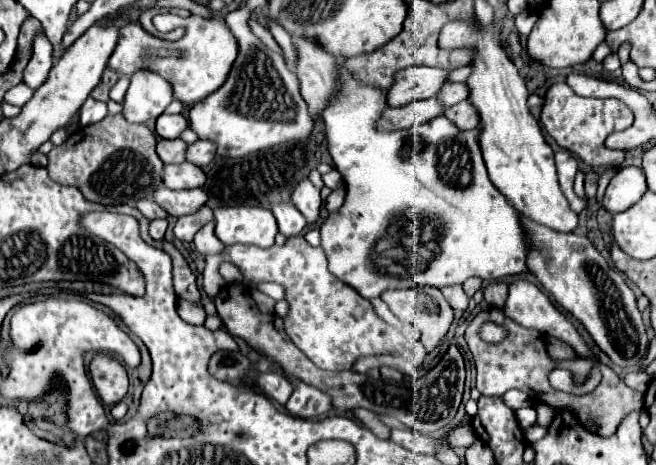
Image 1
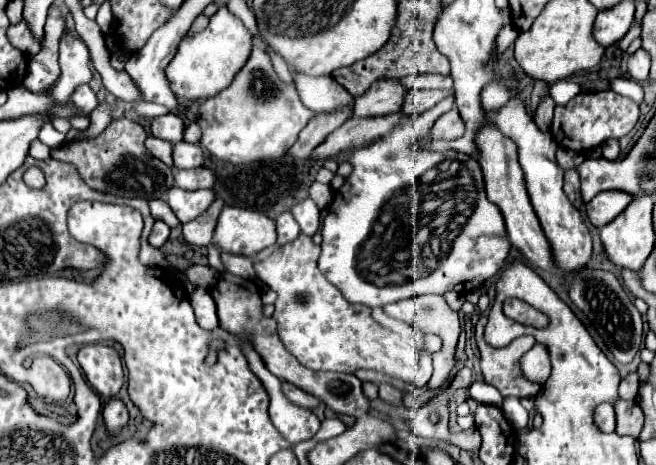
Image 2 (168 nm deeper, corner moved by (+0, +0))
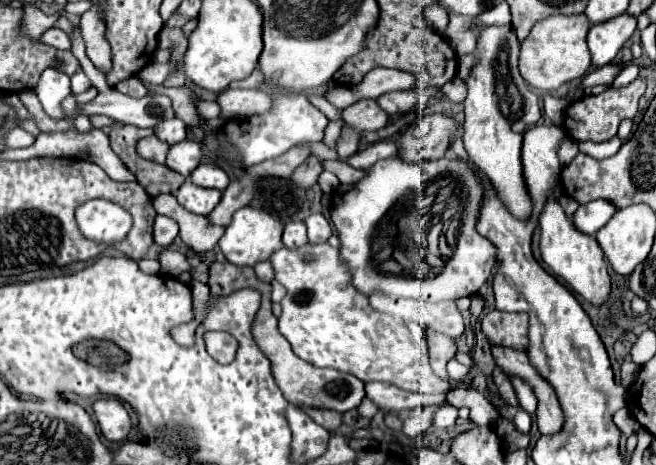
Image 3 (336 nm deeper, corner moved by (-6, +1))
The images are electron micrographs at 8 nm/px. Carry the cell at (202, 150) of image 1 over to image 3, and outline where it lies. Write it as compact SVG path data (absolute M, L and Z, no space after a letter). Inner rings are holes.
M182 140L178 144L172 144L166 156L166 168L182 174L182 176L190 176L192 170L200 164L202 152L200 146L192 140Z

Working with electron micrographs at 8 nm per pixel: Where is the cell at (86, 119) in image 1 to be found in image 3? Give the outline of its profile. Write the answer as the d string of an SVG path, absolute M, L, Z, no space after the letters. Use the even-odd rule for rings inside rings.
M80 70L80 72L76 72L74 76L72 76L72 92L74 94L82 94L82 92L86 92L88 88L92 88L92 82L88 80L88 76Z

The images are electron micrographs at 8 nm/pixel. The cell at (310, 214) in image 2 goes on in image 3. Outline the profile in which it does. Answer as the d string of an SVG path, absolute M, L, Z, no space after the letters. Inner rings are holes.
M322 214L308 216L306 218L306 226L308 226L308 240L312 244L324 244L332 236L332 226Z

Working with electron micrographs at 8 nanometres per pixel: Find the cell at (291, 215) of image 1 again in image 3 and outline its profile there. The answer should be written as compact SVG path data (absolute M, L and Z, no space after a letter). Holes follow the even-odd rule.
M290 222L290 224L286 224L282 240L284 240L286 248L298 248L298 246L308 244L304 222Z

